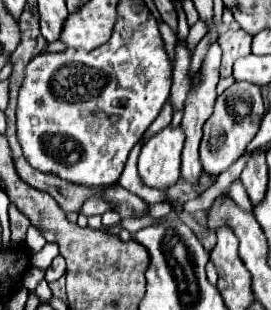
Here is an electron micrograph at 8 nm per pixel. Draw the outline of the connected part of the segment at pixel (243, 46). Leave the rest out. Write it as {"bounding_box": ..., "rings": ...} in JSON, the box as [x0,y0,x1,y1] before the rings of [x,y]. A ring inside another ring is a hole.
{"bounding_box":[218,28,252,78],"rings":[[[230,28],[220,34],[218,44],[222,48],[222,66],[220,66],[222,78],[232,76],[232,64],[236,58],[250,54],[250,42],[252,42],[252,36],[248,32],[242,32],[240,28],[238,30]]]}

